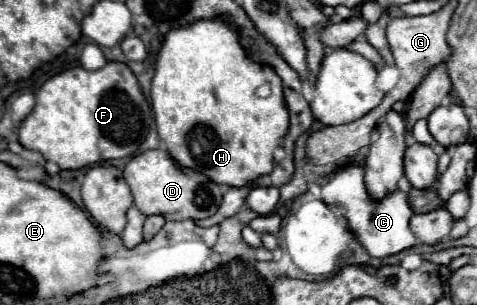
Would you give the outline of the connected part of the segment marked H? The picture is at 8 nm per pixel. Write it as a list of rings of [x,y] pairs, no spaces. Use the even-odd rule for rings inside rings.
[[[199,19],[199,23],[177,27],[163,39],[151,81],[151,105],[159,137],[179,165],[191,167],[219,185],[241,187],[259,175],[271,173],[273,151],[281,145],[281,139],[287,133],[289,115],[281,83],[279,75],[275,75],[269,65],[249,57],[247,49],[241,45],[239,31],[235,31],[227,19]],[[267,83],[269,93],[261,93]]]

